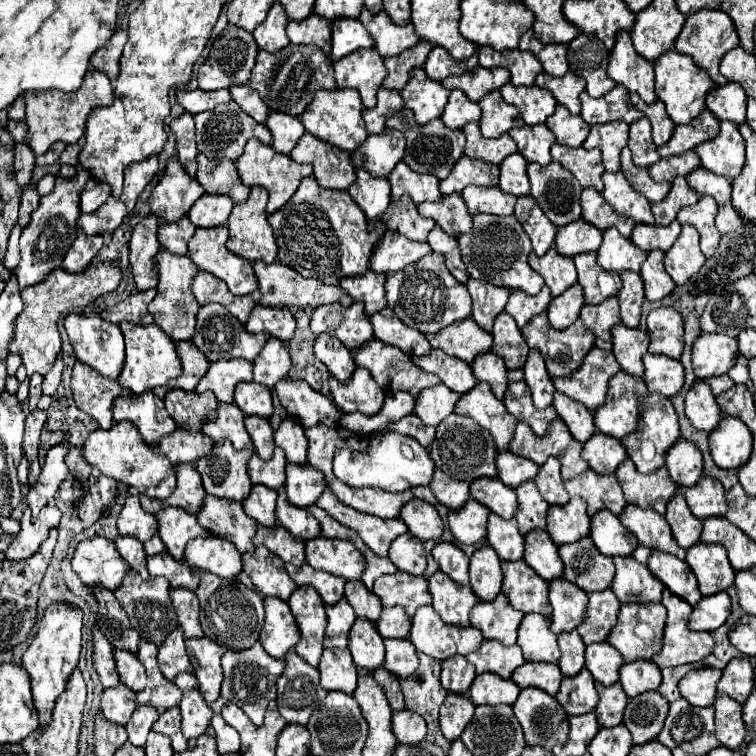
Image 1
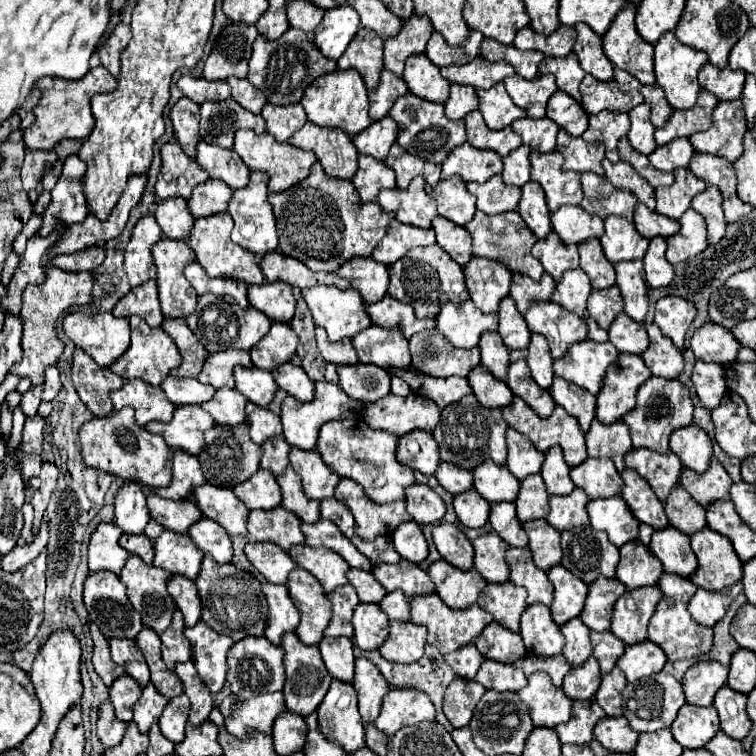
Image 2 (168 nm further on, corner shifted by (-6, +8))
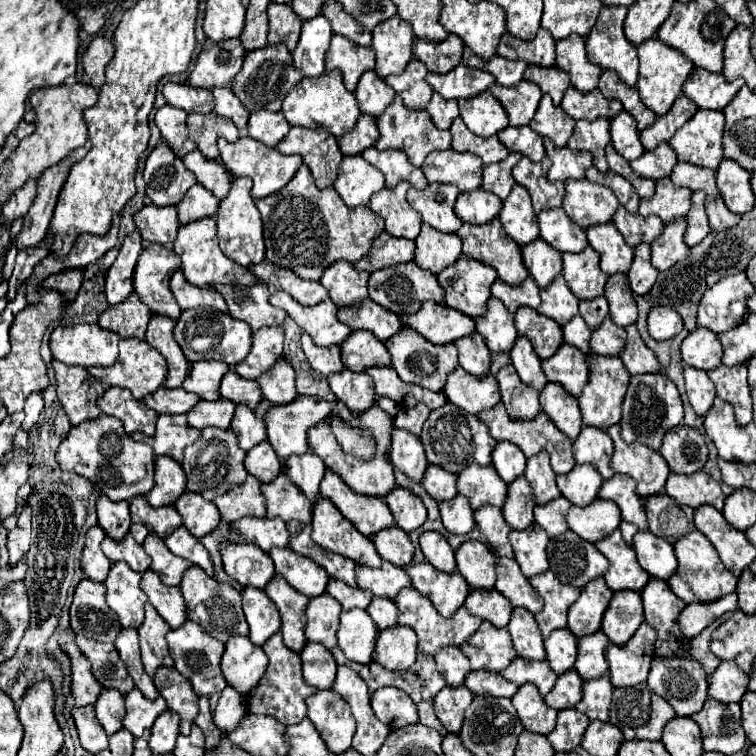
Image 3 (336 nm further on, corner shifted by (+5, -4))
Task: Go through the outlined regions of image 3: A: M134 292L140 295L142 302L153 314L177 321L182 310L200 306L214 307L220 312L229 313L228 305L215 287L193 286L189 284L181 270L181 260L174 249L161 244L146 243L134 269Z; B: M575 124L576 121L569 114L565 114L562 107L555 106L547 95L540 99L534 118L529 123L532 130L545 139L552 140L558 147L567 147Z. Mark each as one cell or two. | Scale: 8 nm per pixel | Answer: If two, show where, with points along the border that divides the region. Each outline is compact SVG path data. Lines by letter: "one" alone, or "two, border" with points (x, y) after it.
A: two, border (180, 270), (178, 269), (171, 276), (169, 290), (175, 297), (176, 303), (181, 310)
B: one

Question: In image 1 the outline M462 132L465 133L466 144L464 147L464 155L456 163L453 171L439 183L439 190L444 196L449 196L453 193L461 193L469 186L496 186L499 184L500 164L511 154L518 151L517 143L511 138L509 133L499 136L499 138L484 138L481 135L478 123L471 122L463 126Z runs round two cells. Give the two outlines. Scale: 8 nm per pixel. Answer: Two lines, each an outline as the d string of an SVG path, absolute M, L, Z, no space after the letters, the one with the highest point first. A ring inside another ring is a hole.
M475 122L463 126L462 132L466 137L464 156L469 159L500 165L505 158L518 151L517 143L509 133L503 134L499 138L484 138L481 135L479 124Z
M462 156L453 171L439 183L439 190L444 196L461 193L469 186L496 186L500 177L500 165L489 164L482 160L469 159Z

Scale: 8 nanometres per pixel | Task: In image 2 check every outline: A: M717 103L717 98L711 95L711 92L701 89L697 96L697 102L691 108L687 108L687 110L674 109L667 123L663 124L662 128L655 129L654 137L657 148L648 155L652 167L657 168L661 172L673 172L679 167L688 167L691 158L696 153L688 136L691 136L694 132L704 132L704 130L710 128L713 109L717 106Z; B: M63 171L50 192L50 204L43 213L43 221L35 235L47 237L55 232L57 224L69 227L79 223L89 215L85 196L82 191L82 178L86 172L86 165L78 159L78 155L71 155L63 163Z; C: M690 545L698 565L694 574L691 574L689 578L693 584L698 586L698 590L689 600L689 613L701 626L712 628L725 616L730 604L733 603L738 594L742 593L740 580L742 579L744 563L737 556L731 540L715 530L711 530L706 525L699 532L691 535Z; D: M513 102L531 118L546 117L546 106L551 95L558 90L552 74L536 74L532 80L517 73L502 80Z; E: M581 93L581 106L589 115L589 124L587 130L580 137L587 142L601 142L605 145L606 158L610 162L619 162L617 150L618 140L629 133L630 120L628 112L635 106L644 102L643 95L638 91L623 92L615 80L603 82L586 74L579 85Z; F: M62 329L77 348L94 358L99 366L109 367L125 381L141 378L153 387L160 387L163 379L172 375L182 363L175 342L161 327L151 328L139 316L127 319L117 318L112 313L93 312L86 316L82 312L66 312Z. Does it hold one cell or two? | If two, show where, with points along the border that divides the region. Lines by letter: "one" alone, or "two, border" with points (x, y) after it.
A: two, border (687, 137), (673, 138), (667, 143), (657, 145)
B: one
C: two, border (739, 581), (721, 590), (698, 587)
D: one
E: two, border (627, 113), (620, 110), (603, 109), (589, 115)
F: two, border (128, 319), (128, 346), (108, 366)

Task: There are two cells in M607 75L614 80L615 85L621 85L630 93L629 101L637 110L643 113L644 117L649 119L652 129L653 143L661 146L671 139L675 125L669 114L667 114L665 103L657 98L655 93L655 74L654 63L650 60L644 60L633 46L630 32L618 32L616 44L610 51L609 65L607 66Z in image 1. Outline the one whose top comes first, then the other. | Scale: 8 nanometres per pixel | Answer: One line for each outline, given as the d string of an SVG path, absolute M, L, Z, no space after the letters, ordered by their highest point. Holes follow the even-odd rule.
M618 32L616 44L610 51L607 75L615 85L626 88L628 93L638 94L645 104L654 104L654 63L644 60L633 46L630 32Z
M630 93L629 101L632 103L632 106L643 113L644 117L649 119L653 143L657 147L671 139L676 124L671 121L669 114L667 114L665 103L662 103L662 100L658 99L651 105L645 104L645 101L638 94Z

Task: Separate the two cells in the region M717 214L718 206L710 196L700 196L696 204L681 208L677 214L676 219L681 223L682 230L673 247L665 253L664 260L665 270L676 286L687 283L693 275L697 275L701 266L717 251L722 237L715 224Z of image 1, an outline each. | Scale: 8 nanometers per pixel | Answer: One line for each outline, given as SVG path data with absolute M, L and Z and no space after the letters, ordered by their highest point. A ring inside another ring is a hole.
M700 196L696 204L681 208L676 219L681 225L689 224L697 229L700 237L700 247L707 259L717 251L722 235L716 228L715 219L718 206L710 196Z
M689 224L682 225L679 238L665 253L664 266L676 286L681 286L697 275L707 258L701 252L697 229Z

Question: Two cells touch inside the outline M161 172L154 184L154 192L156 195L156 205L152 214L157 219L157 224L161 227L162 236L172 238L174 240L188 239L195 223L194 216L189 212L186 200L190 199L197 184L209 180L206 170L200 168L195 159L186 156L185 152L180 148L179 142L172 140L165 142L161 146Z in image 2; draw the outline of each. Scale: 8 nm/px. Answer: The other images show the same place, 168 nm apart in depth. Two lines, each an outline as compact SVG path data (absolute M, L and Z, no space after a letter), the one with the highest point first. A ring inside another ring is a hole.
M172 140L161 146L161 172L154 184L158 201L181 197L189 200L197 184L209 180L206 170L195 159L186 156L179 142Z
M181 197L157 200L152 214L161 227L162 236L174 240L187 240L196 219L189 212L186 200Z

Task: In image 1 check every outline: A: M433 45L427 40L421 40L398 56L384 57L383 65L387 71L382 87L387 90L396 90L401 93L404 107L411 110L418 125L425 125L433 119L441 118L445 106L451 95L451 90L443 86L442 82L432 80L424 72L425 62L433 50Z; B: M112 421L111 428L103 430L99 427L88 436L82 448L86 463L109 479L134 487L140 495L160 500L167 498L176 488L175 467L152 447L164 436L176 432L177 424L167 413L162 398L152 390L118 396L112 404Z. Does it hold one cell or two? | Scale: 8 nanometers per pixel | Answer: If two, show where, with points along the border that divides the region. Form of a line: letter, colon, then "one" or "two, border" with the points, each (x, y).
A: two, border (423, 69), (417, 67), (410, 74), (400, 92)
B: two, border (113, 422), (126, 419), (137, 430), (141, 438), (152, 446)

